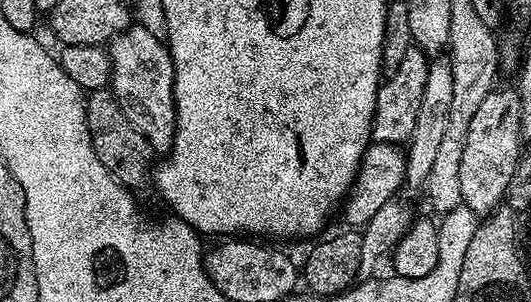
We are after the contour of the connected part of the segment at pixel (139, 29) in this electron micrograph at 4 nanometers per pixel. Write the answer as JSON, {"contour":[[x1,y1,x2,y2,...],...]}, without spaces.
{"contour":[[131,23,119,36,109,41,110,53,110,83,118,105,124,110,124,118,144,134,151,149,155,153,165,154,174,145,174,131,176,130,176,106,174,105,174,63,170,57,170,49,156,34,152,34,143,24]]}

